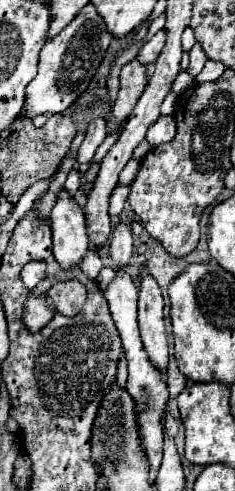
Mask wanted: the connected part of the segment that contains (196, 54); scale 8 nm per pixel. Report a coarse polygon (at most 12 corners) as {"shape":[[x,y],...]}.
{"shape":[[195,42],[189,50],[189,76],[195,78],[207,62],[207,54]]}

